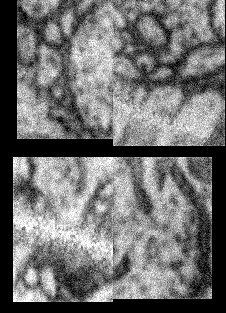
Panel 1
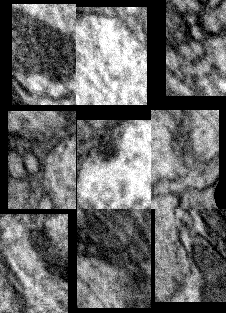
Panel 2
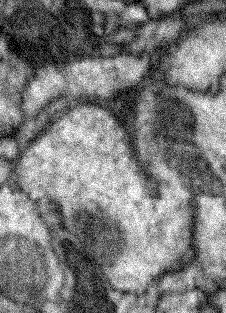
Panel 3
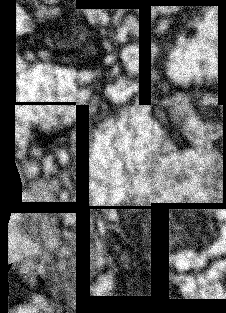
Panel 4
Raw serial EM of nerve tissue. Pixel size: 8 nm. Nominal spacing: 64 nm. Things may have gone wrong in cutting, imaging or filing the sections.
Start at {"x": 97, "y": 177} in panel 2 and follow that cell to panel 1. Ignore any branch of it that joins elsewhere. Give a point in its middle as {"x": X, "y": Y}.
{"x": 200, "y": 114}

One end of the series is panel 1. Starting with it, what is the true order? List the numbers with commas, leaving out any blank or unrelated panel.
1, 3, 4, 2

